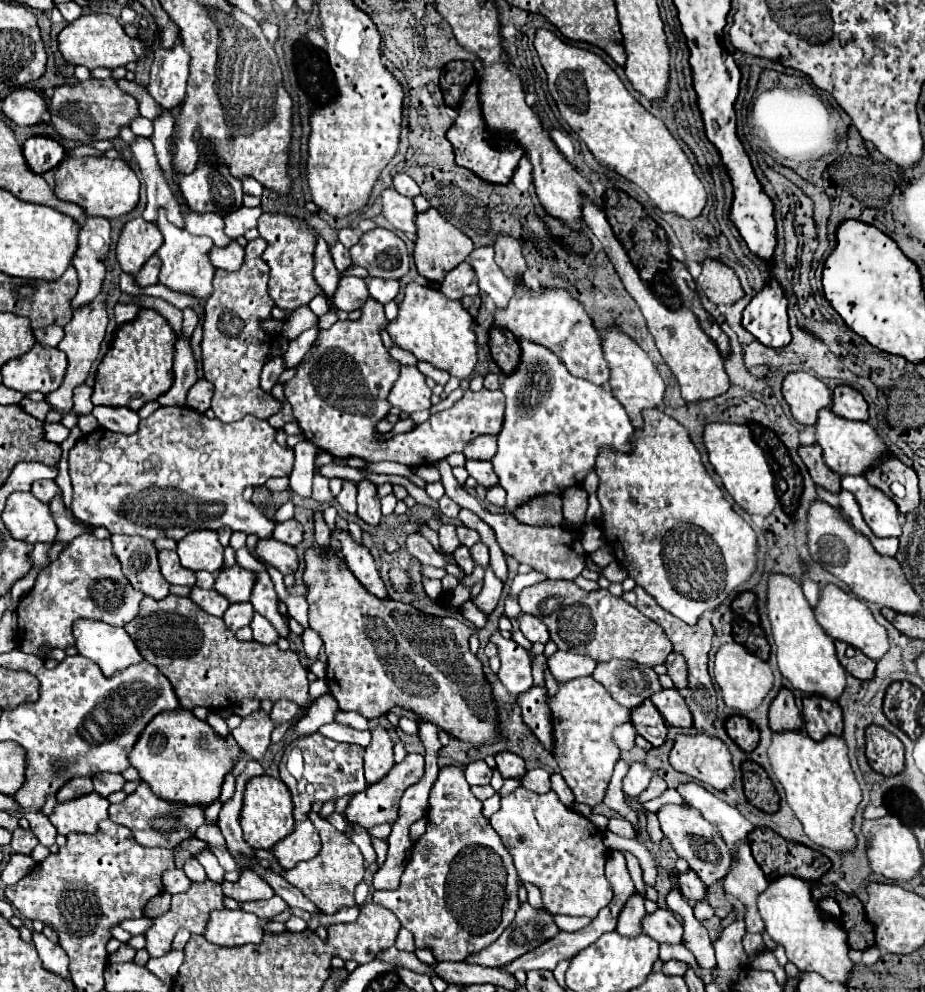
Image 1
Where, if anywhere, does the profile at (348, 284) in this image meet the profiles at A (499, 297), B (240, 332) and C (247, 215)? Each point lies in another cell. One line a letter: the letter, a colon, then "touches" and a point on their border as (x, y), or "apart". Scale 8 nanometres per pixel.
A: apart
B: apart
C: apart

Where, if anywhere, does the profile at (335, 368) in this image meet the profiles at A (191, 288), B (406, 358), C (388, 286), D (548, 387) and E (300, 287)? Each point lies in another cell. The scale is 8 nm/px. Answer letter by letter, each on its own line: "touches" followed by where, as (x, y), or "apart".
A: apart
B: touches (393, 358)
C: touches (376, 301)
D: touches (504, 407)
E: apart

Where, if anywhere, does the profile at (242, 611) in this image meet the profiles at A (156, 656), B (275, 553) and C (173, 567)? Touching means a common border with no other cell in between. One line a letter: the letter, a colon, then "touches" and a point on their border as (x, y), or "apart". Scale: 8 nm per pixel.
A: touches (227, 626)
B: apart
C: apart

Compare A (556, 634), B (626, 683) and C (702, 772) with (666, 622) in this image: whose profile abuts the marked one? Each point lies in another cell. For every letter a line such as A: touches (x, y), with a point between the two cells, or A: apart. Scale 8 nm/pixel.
A: touches (651, 619)
B: apart
C: touches (707, 734)

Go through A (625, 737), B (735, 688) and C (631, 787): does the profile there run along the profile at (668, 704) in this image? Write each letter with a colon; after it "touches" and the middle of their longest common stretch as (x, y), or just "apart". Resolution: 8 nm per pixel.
A: apart
B: apart
C: apart

